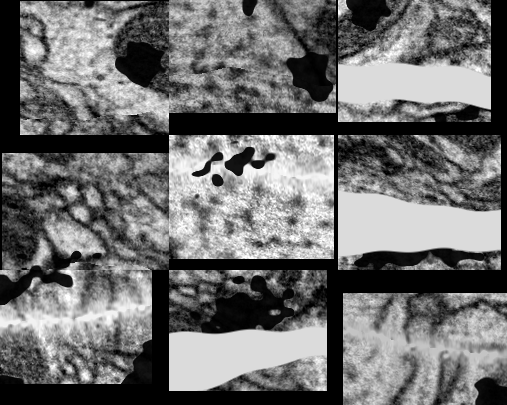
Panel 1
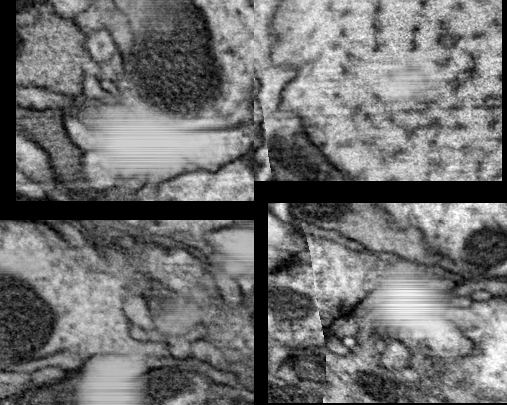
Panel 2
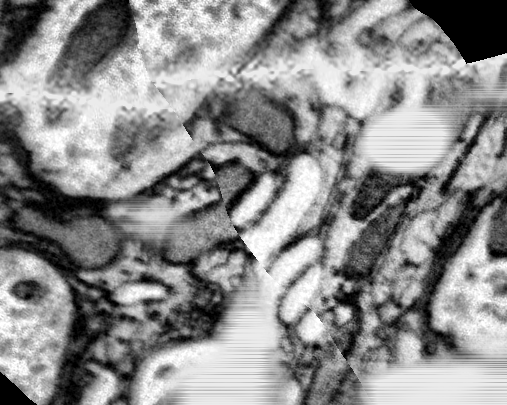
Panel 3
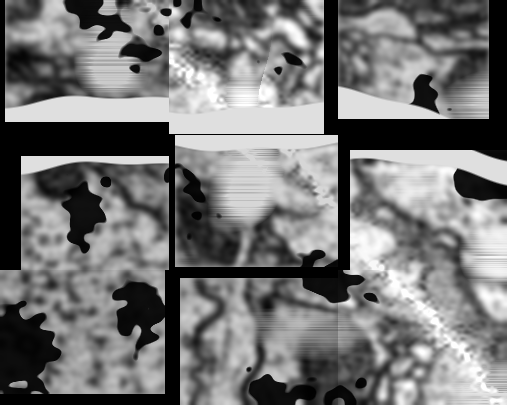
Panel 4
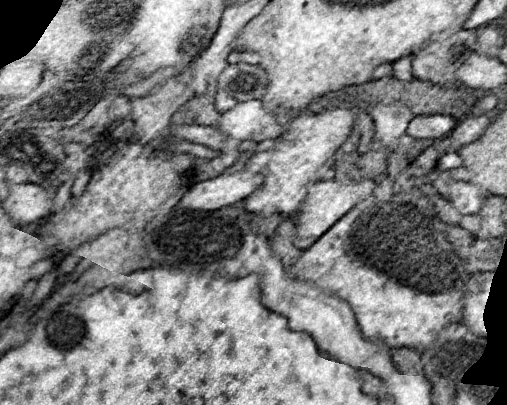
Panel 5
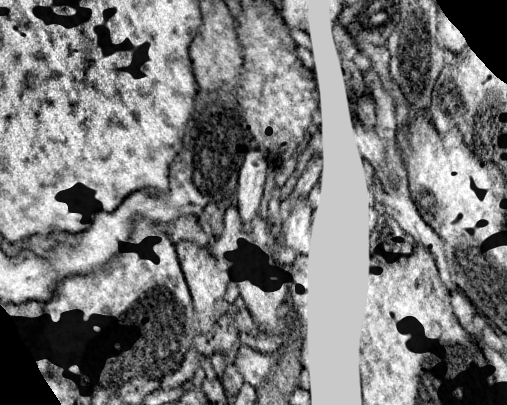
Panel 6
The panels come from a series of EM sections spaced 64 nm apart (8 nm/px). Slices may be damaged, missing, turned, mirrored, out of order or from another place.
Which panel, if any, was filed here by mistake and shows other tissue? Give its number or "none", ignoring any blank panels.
3

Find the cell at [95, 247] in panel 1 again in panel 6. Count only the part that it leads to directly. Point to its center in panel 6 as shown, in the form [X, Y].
[250, 185]

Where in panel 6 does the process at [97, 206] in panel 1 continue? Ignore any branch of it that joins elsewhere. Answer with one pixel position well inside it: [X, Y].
[311, 175]

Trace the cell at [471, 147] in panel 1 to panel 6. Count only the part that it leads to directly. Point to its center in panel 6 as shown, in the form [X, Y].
[475, 92]

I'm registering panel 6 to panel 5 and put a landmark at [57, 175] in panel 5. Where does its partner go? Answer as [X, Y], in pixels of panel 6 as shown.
[341, 37]

